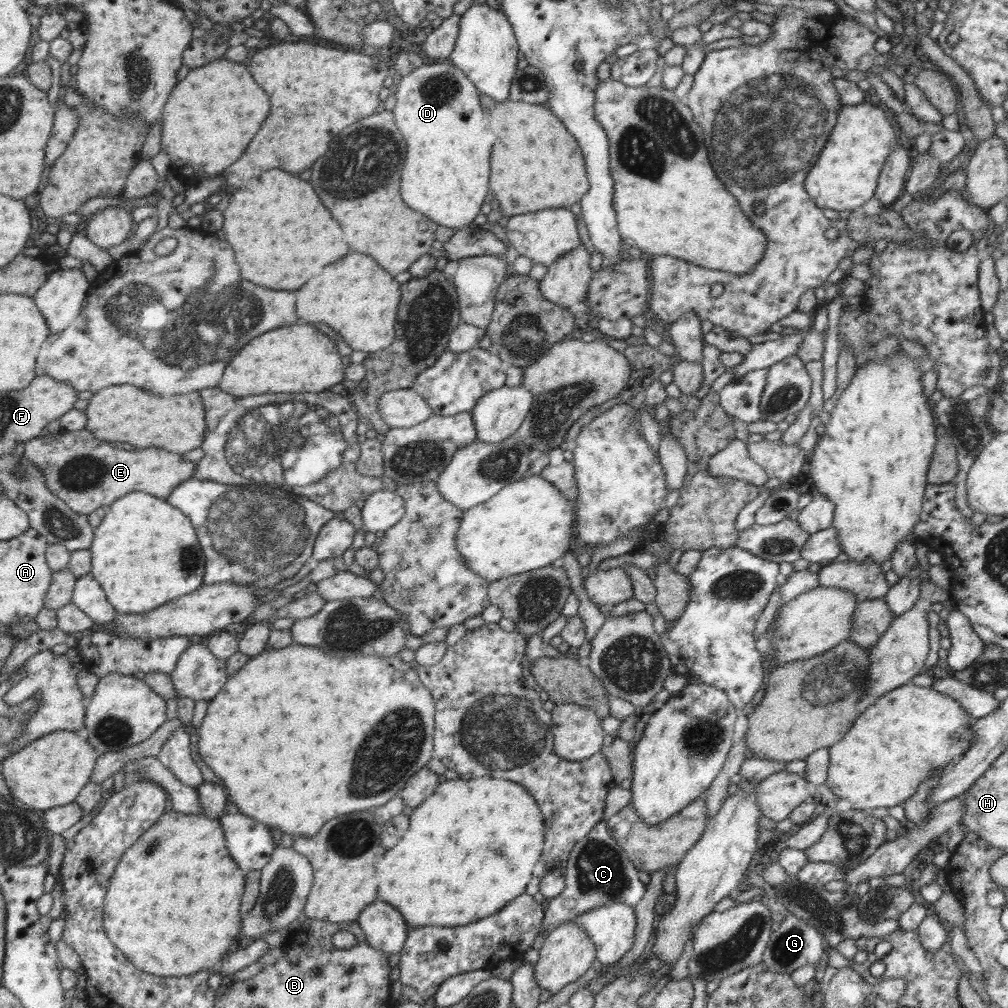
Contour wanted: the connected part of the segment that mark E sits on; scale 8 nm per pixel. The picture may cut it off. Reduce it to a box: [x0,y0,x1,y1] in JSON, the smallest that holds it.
[24,429,197,515]

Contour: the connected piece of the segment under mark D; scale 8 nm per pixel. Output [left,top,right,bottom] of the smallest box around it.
[393,62,496,229]

